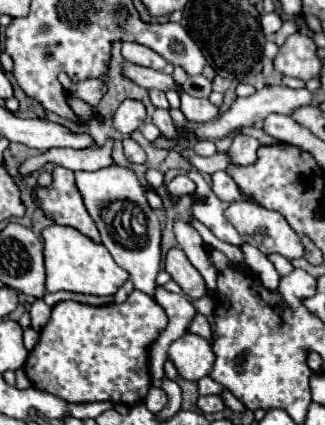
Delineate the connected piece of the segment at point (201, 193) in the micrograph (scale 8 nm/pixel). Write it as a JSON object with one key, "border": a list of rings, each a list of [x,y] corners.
{"border":[[[189,171],[187,173],[196,183],[195,196],[198,199],[204,199],[204,202],[195,200],[191,204],[192,214],[203,223],[207,225],[217,239],[227,241],[235,247],[243,247],[245,239],[237,233],[237,229],[225,219],[223,211],[229,207],[230,203],[223,202],[213,193],[211,185],[205,182],[201,177],[201,173],[197,171]]]}

